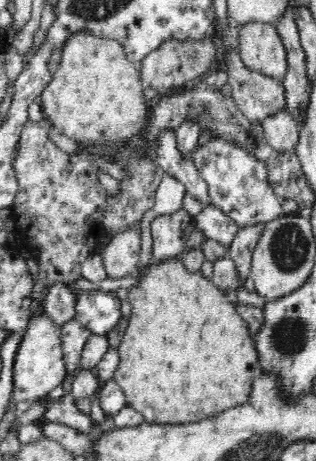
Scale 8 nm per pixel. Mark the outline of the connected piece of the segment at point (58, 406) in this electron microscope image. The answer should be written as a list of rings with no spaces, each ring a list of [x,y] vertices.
[[[71,393],[55,399],[50,397],[43,401],[46,402],[43,421],[63,423],[86,435],[92,431],[93,420],[90,414],[83,413],[76,408],[75,397]]]

